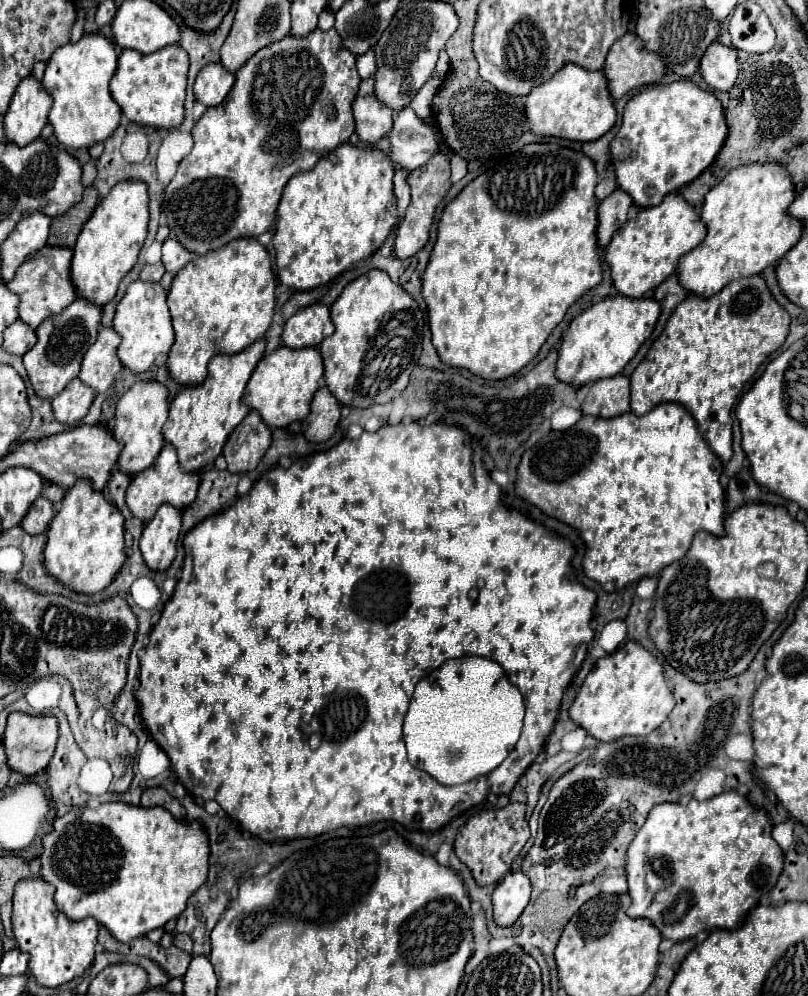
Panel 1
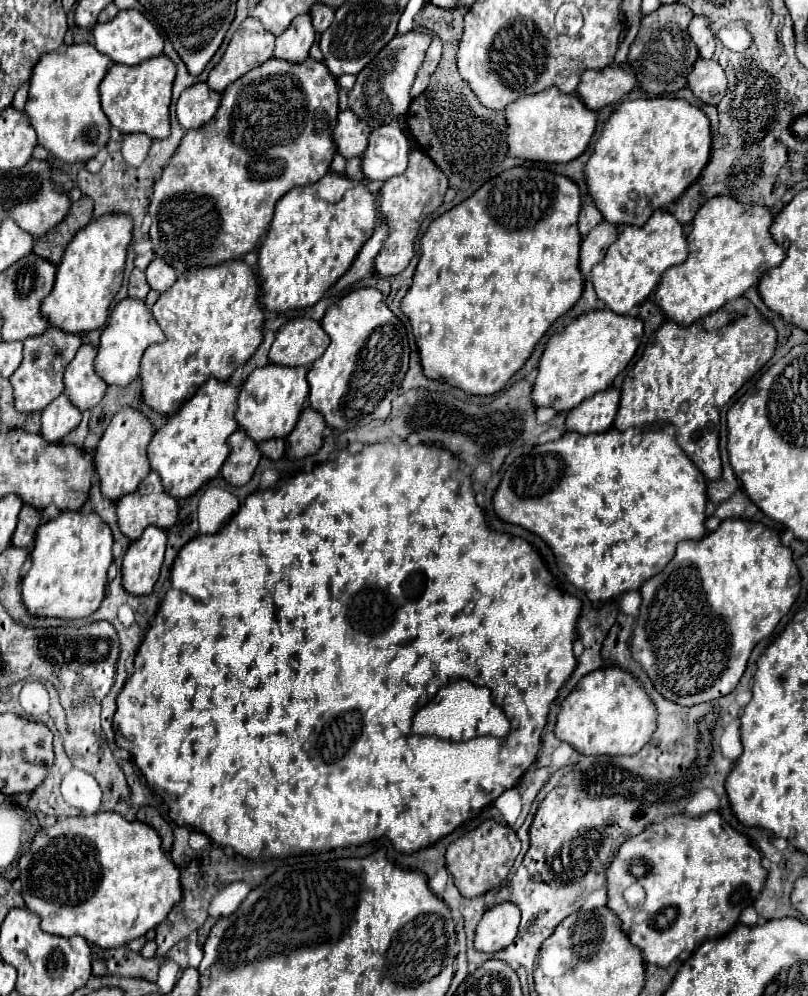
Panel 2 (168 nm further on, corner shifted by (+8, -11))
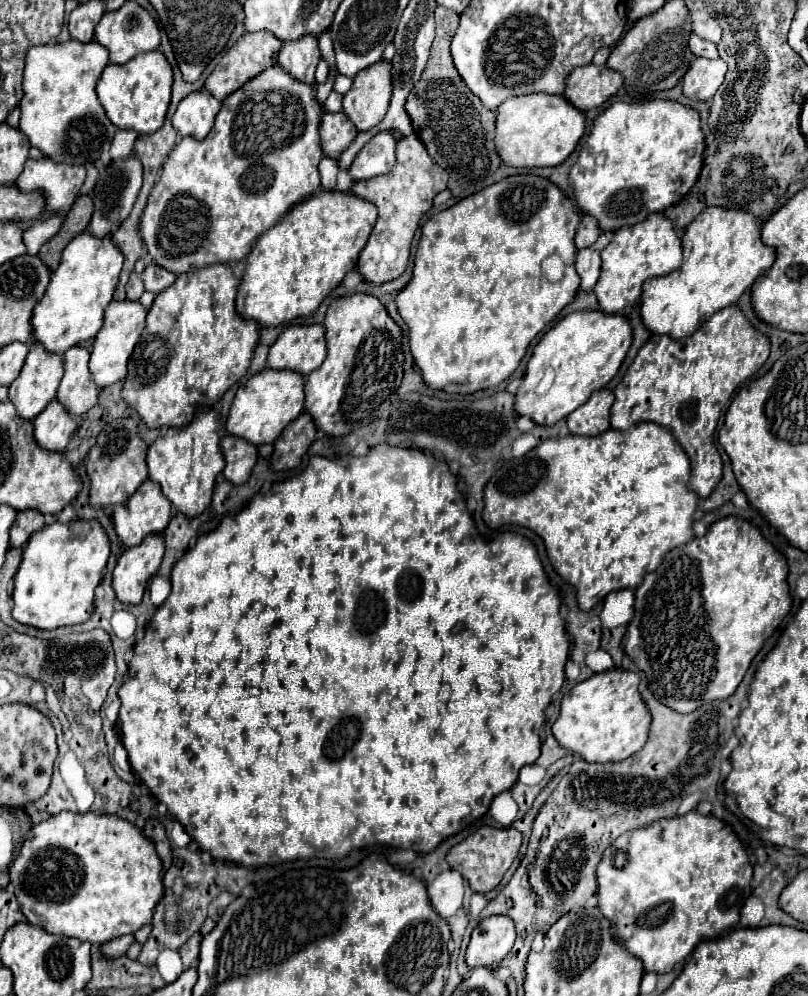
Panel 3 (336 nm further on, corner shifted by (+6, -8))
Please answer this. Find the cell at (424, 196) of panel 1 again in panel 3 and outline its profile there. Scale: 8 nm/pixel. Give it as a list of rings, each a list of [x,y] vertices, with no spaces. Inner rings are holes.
[[[415,134],[399,140],[397,164],[389,174],[375,176],[371,180],[361,180],[355,184],[351,192],[359,194],[361,198],[367,198],[379,210],[377,224],[357,262],[357,268],[367,282],[383,284],[399,278],[405,272],[409,264],[411,242],[419,226],[419,220],[433,206],[433,198],[445,188],[447,188],[447,172],[431,160],[427,148],[423,146],[423,142],[419,142]]]

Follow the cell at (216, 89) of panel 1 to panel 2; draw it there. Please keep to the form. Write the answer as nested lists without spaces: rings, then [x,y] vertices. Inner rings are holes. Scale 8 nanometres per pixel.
[[[197,83],[189,89],[185,89],[185,93],[181,93],[177,105],[175,105],[175,113],[177,113],[177,121],[179,125],[189,131],[189,129],[201,129],[205,123],[209,123],[219,107],[221,95],[213,89],[207,87],[207,83]]]

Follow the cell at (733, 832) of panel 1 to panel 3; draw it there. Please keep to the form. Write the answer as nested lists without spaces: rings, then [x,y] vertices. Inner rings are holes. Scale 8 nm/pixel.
[[[691,810],[685,816],[657,820],[651,826],[625,832],[605,850],[597,866],[599,910],[615,926],[615,940],[619,936],[619,942],[643,962],[645,972],[665,974],[691,954],[703,938],[739,926],[739,908],[753,892],[751,880],[753,864],[733,828],[725,820]]]

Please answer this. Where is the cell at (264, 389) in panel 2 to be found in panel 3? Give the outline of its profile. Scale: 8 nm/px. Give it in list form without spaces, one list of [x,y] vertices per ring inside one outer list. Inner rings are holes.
[[[265,368],[257,374],[253,374],[243,386],[239,386],[235,400],[231,404],[231,412],[227,416],[225,428],[229,434],[245,438],[247,442],[259,446],[259,444],[271,444],[283,428],[293,422],[305,406],[305,394],[303,394],[303,376],[299,372],[291,370],[273,370]]]

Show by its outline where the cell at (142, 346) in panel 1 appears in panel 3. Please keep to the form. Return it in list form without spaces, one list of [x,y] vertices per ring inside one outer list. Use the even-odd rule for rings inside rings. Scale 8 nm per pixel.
[[[113,300],[107,306],[105,322],[103,322],[103,328],[95,336],[95,346],[91,350],[91,360],[89,360],[89,370],[99,388],[121,382],[127,376],[127,362],[145,328],[145,320],[147,320],[147,310],[137,300],[135,302],[133,300],[123,300],[123,302]]]

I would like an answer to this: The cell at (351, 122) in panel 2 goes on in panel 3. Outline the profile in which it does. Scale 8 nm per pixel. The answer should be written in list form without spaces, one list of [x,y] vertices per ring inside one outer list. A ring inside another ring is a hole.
[[[325,112],[319,130],[321,130],[323,152],[331,158],[339,158],[359,132],[355,124],[345,116],[345,112],[335,112],[335,114]]]

